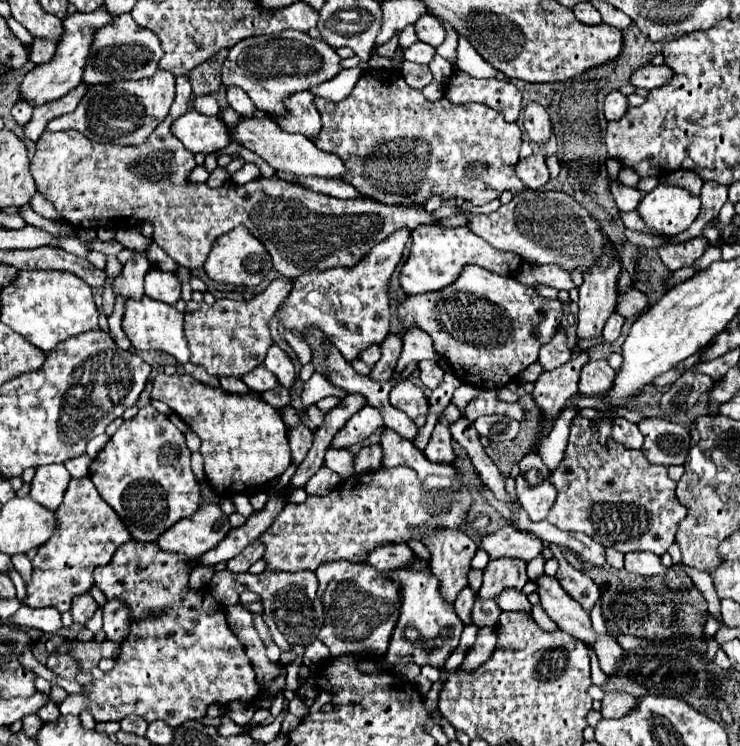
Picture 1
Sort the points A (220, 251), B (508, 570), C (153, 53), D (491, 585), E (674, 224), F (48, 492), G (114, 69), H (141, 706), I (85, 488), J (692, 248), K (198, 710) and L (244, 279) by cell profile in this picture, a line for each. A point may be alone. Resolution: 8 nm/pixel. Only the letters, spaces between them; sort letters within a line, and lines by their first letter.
A L
B D
C G
E
F
H K
I
J

